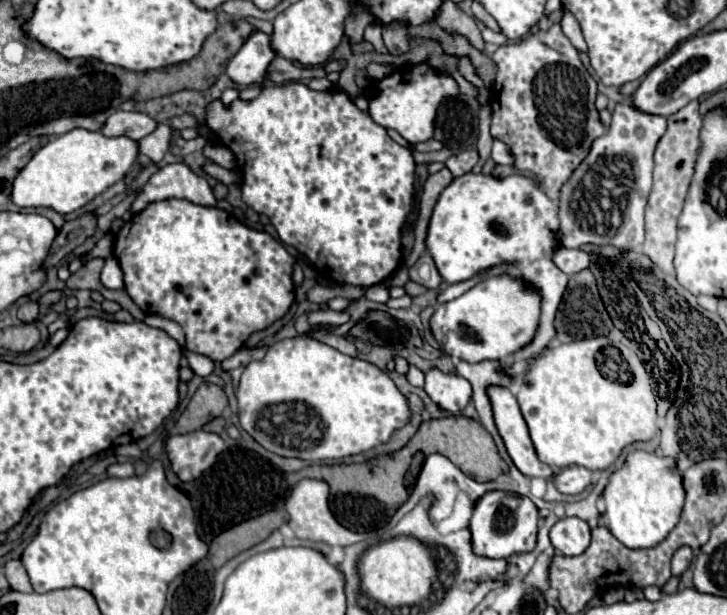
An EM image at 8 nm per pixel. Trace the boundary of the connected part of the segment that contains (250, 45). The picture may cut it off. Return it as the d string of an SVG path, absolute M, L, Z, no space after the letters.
M254 31L240 51L228 61L226 73L238 85L250 85L262 81L268 63L276 57L270 47L270 37L264 31Z

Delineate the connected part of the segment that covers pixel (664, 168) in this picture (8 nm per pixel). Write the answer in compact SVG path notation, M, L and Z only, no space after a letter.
M690 101L684 109L680 109L680 113L668 117L668 129L656 147L654 185L646 207L646 241L642 245L642 251L652 261L656 261L656 265L660 265L664 273L674 273L672 259L674 259L674 243L676 243L676 221L682 213L684 199L688 195L690 181L694 175L696 159L702 149L700 129L702 129L702 119L698 119L698 101Z

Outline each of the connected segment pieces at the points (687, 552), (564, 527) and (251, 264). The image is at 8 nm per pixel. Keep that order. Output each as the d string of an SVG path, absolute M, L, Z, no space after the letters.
M688 545L680 547L672 557L672 575L682 575L686 571L686 567L690 565L692 555L694 555L694 551Z
M564 517L550 529L550 541L560 555L580 555L590 545L590 527L578 517Z
M166 199L166 201L156 201L150 203L144 211L140 211L138 215L134 215L130 221L124 223L124 227L116 233L114 237L114 257L120 263L120 269L124 271L124 287L128 291L128 295L132 297L132 301L148 315L156 313L162 315L166 319L176 321L186 335L186 347L194 353L200 353L208 359L212 359L214 363L220 363L228 357L232 357L240 347L244 347L244 343L248 341L248 337L256 331L264 331L268 329L274 321L282 319L286 315L286 311L290 309L292 301L294 301L294 283L292 283L292 265L294 265L294 257L282 247L282 243L274 241L268 233L260 233L254 229L248 229L246 225L242 225L240 221L236 221L230 213L218 209L218 207L202 207L202 205L194 205L186 199Z

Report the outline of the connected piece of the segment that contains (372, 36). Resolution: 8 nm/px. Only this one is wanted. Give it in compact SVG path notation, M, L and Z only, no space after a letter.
M370 23L370 25L366 27L366 31L364 31L364 39L366 39L366 41L370 41L370 43L374 45L374 49L376 49L376 51L386 53L384 43L382 43L382 35L380 35L379 23Z

